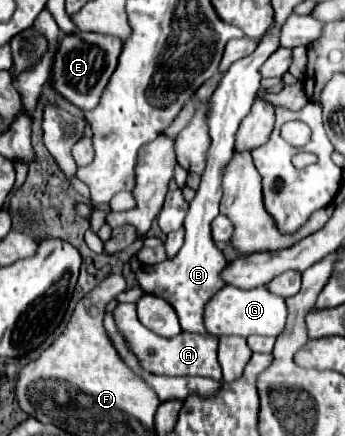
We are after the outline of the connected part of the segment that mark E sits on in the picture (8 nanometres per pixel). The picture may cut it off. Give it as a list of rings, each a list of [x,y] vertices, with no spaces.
[[[76,32],[64,36],[60,50],[54,60],[54,88],[82,110],[92,110],[102,96],[112,72],[116,70],[118,56],[122,52],[122,40],[96,34],[96,32]]]

